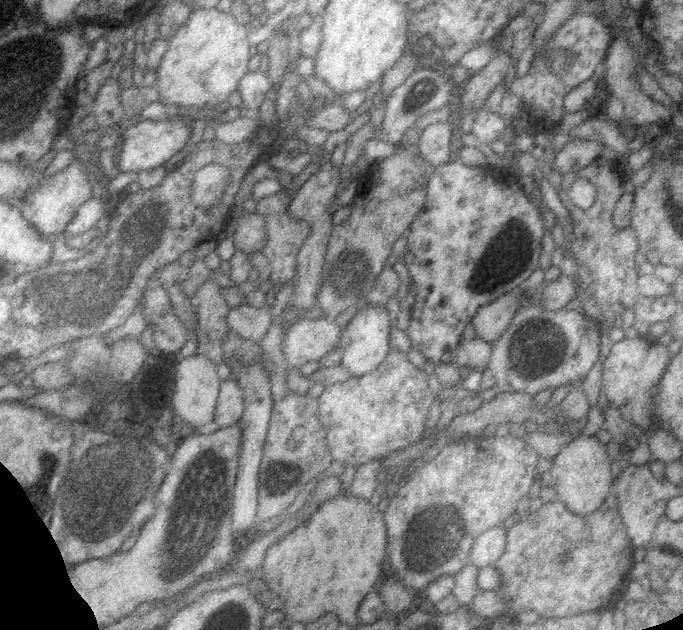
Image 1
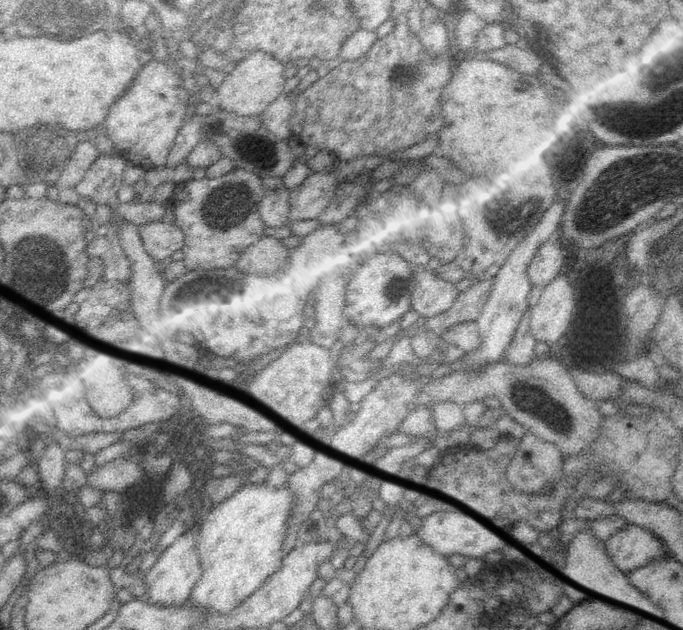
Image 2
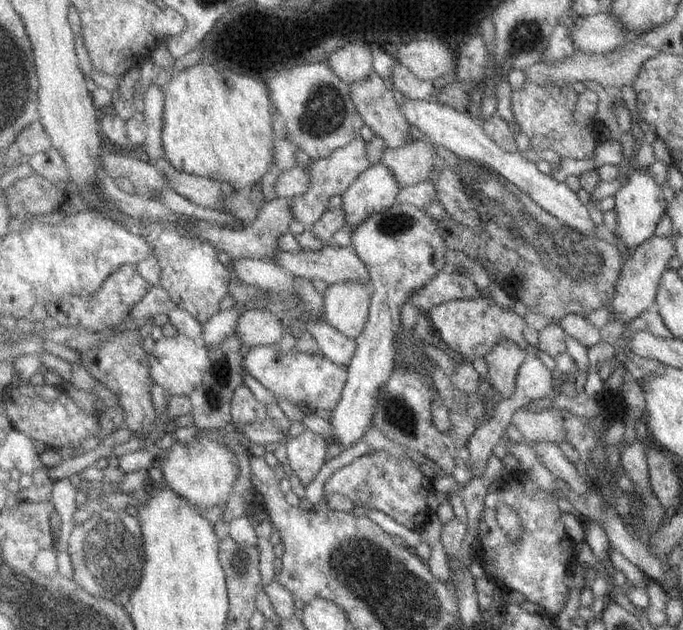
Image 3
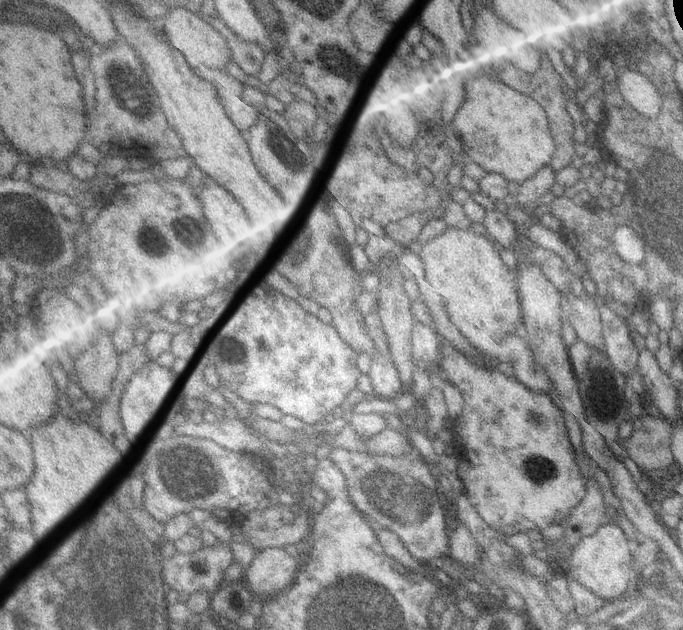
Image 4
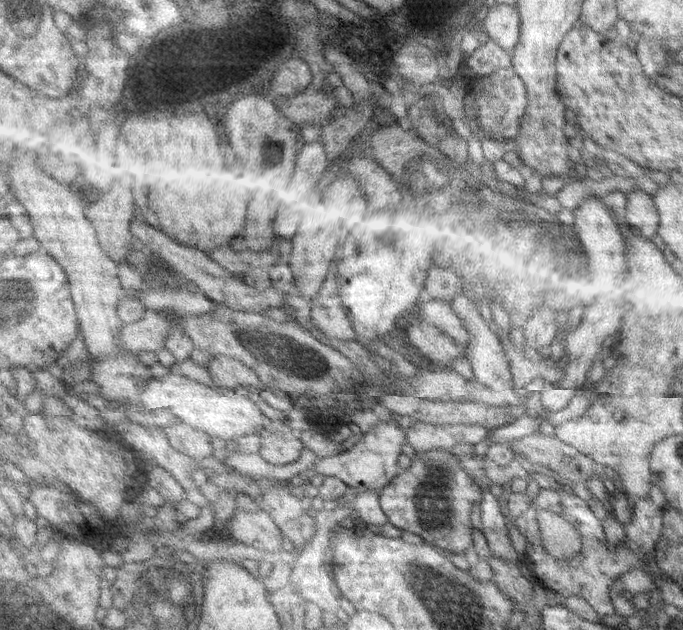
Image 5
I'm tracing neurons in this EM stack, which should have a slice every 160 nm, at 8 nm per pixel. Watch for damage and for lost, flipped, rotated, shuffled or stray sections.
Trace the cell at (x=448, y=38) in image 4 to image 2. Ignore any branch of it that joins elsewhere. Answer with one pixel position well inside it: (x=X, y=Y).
(x=445, y=533)

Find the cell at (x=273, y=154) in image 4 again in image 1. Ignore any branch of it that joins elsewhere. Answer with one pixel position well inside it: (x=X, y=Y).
(x=306, y=339)

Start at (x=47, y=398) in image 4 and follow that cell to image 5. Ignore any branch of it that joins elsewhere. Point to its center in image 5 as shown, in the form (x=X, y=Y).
(x=217, y=410)

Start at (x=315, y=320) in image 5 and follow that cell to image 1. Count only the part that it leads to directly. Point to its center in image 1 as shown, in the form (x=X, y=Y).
(x=490, y=319)

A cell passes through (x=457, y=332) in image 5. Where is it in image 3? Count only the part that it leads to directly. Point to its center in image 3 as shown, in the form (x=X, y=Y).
(x=449, y=285)

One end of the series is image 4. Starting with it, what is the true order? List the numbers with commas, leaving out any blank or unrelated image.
4, 1, 2, 3, 5

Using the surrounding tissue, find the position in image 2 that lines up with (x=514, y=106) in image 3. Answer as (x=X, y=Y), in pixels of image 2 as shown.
(x=507, y=430)

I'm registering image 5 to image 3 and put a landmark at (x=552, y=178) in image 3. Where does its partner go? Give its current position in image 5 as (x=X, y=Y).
(x=503, y=170)

